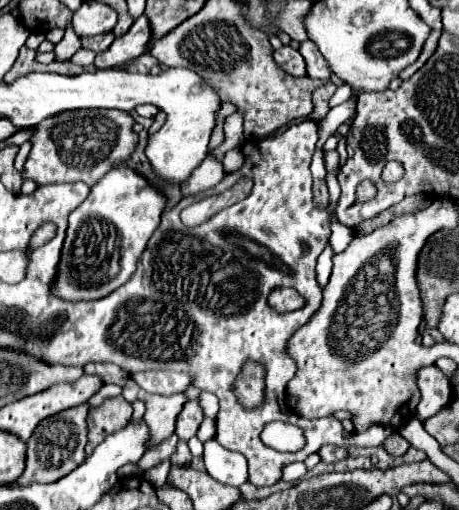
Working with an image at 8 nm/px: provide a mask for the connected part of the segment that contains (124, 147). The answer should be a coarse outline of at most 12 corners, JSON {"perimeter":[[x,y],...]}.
{"perimeter":[[63,111],[33,127],[23,179],[93,187],[137,147],[133,117]]}

